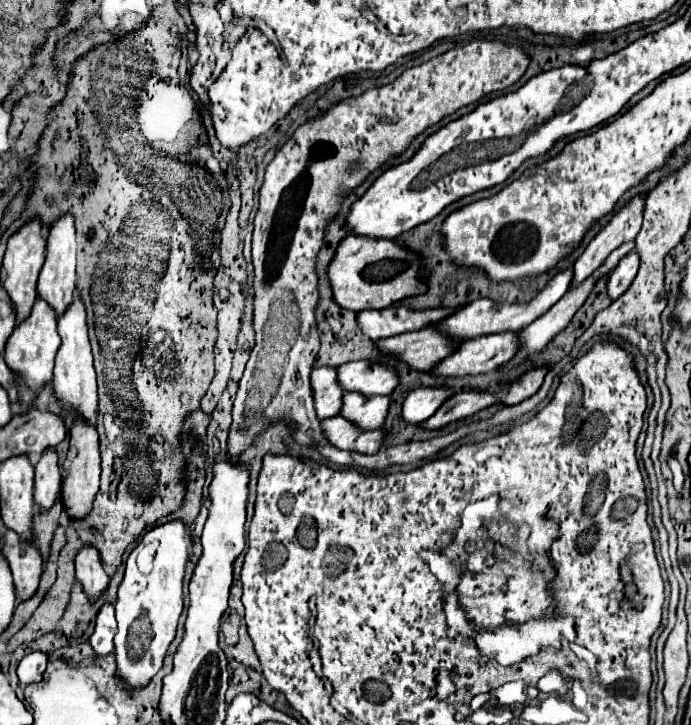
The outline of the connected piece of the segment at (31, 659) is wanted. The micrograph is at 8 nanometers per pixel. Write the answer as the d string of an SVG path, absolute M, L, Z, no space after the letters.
M35 650L35 652L27 654L17 666L17 676L19 676L21 686L39 682L43 672L45 672L45 666L47 666L47 654L45 652Z

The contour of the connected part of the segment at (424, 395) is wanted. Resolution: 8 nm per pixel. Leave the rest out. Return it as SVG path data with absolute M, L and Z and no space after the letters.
M417 388L411 390L403 402L401 416L407 424L419 424L435 414L435 410L451 396L445 388Z

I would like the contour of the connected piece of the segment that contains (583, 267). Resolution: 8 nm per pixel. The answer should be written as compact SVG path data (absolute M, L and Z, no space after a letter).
M635 198L631 200L621 212L617 212L611 222L589 242L585 252L579 256L579 260L573 266L573 280L571 288L579 286L585 282L605 260L607 254L617 250L623 242L635 240L635 236L641 230L641 220L643 220L643 208L645 200Z

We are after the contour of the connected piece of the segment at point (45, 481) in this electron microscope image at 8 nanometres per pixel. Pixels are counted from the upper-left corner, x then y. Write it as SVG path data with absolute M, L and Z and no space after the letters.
M51 446L39 456L39 462L35 464L35 500L43 510L53 506L55 496L61 488L59 482L61 472L57 464L57 450Z

